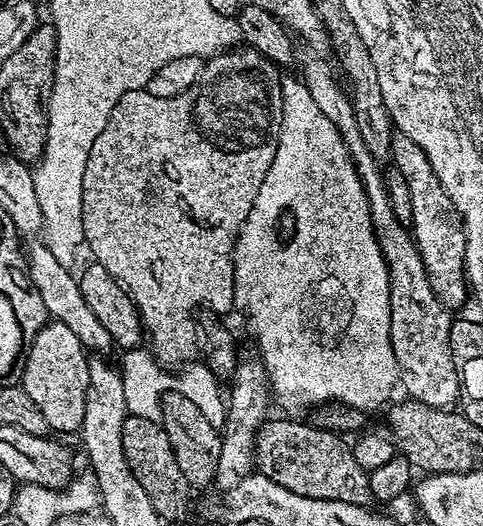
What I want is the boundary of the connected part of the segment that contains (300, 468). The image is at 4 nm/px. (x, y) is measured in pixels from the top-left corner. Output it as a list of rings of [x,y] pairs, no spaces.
[[[265,420],[256,436],[256,460],[254,465],[262,475],[266,476],[267,479],[274,480],[279,486],[297,492],[298,495],[309,496],[310,499],[342,500],[345,503],[365,506],[373,504],[369,470],[358,465],[349,442],[341,434],[331,429],[321,429],[315,423],[307,425],[304,421],[272,420]]]

